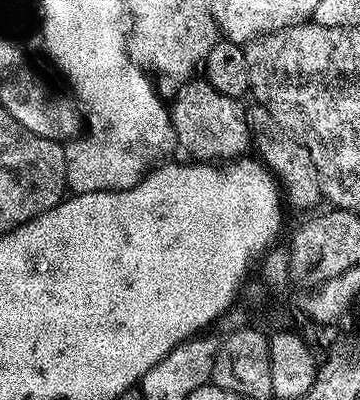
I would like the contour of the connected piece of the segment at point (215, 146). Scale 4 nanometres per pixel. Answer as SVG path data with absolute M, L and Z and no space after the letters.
M190 80L176 93L177 100L171 107L171 117L173 119L173 131L177 134L177 146L185 149L187 153L194 154L194 159L200 160L205 164L221 164L227 160L237 160L245 153L250 153L251 139L249 136L249 125L245 119L245 110L242 103L236 98L228 98L219 92L215 92L215 88L211 88L211 84L204 80Z

